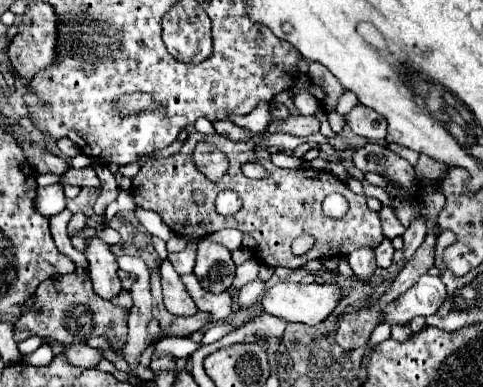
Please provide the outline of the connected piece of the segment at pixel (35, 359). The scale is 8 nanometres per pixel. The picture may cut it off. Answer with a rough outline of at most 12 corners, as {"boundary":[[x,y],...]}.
{"boundary":[[48,344],[24,356],[24,362],[32,366],[46,366]]}

